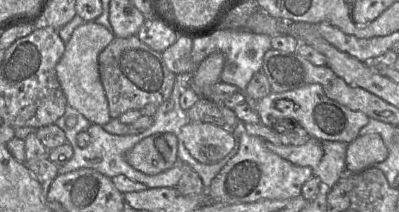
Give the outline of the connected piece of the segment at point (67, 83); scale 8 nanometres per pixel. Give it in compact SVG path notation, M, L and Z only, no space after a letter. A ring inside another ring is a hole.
M84 22L72 33L65 51L56 65L56 74L67 104L79 111L91 123L105 125L112 118L99 74L99 54L112 42L114 34L96 22Z

